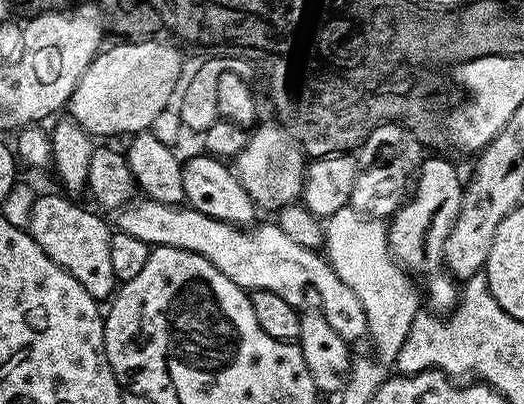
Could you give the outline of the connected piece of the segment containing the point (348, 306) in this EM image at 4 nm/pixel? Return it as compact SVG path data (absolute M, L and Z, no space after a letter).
M146 196L128 202L114 218L113 226L118 233L137 236L137 240L145 240L152 248L168 246L205 256L217 272L225 272L225 276L242 290L273 292L300 312L320 310L325 320L333 324L333 332L348 344L356 344L368 337L365 308L361 308L361 300L357 300L353 288L347 287L345 280L333 272L322 253L297 244L297 240L281 232L278 224L255 224L244 228L205 216L186 204L161 204Z

